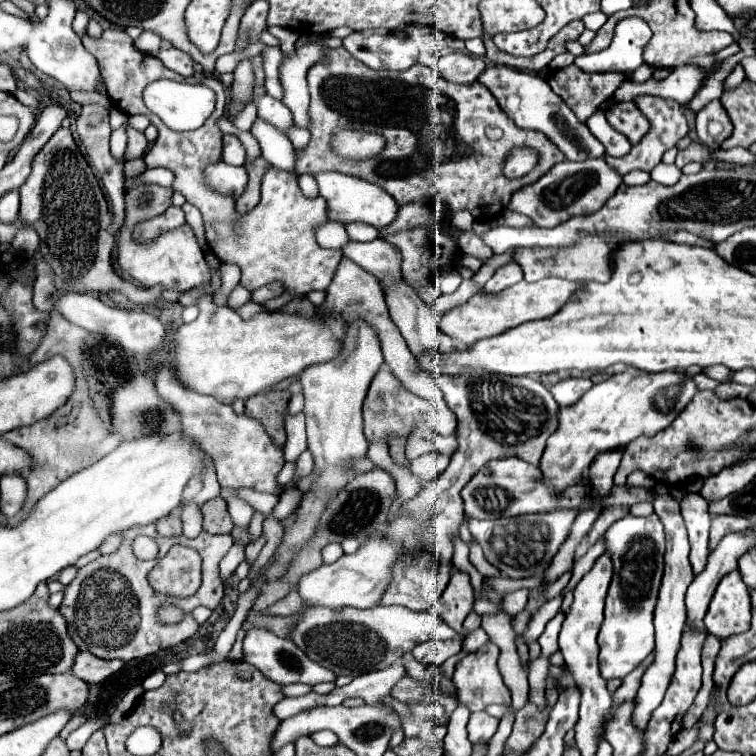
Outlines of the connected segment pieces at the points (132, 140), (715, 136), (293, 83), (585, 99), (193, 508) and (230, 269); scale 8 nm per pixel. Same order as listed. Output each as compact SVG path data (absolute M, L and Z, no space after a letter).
M128 127L128 147L126 147L126 159L136 159L142 157L144 151L148 147L148 141L144 137L144 133Z
M720 100L711 101L696 115L696 131L698 139L710 149L718 149L720 143L730 137L732 125Z
M322 43L304 45L292 55L284 55L284 61L280 65L280 81L284 89L282 103L292 111L294 123L300 127L308 127L310 93L306 75L316 61L322 61L322 55Z
M568 65L554 71L548 83L574 115L586 123L586 117L590 117L590 113L594 113L600 103L610 99L620 87L622 73L584 73L576 65Z
M184 503L182 507L182 523L186 537L198 537L202 531L202 511L194 503Z
M222 263L220 277L222 277L222 289L214 295L214 303L226 303L230 291L240 283L240 267L234 263Z

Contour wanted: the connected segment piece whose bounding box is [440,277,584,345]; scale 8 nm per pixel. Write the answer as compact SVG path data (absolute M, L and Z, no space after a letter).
M550 277L550 279L536 281L536 283L520 281L514 287L508 287L504 291L500 291L500 293L484 293L484 291L480 291L466 305L444 313L442 319L440 319L440 329L446 335L462 341L464 345L472 345L478 339L494 337L496 333L504 333L506 329L512 329L514 325L520 325L520 323L526 323L526 321L534 321L534 319L552 317L582 287L584 285L578 283L578 281L566 281L566 279Z

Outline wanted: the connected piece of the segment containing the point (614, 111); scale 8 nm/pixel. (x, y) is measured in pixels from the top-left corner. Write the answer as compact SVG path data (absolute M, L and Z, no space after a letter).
M632 101L618 103L616 107L612 107L606 113L606 119L616 131L626 135L632 145L636 145L650 129L650 123L646 121L646 115L642 115L642 111L638 107L634 107Z

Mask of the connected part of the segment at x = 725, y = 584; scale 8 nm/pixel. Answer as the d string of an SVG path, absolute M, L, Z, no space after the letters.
M730 571L722 577L710 601L704 623L708 633L718 639L750 629L750 593L740 577L740 571Z

